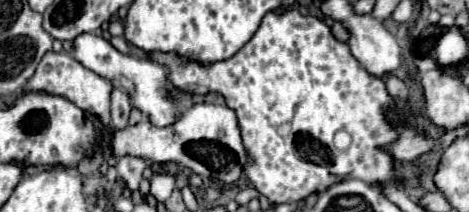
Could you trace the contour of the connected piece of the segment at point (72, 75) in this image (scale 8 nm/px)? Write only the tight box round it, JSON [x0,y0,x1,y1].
[21,52,113,124]

